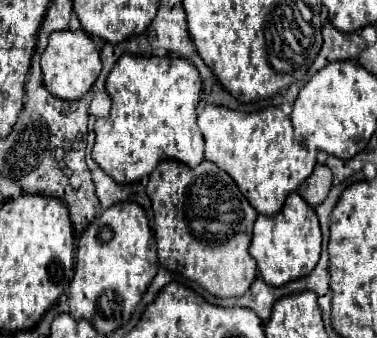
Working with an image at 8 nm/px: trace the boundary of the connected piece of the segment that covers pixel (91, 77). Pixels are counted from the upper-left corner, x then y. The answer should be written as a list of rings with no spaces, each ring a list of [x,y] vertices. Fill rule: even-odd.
[[[82,30],[52,32],[48,36],[48,46],[40,58],[40,64],[42,64],[42,74],[44,74],[44,86],[48,88],[48,92],[54,94],[56,98],[64,98],[64,100],[82,98],[92,88],[92,84],[96,82],[96,78],[102,70],[100,54],[98,54],[92,38]]]

